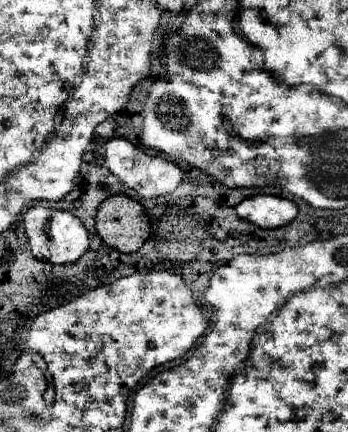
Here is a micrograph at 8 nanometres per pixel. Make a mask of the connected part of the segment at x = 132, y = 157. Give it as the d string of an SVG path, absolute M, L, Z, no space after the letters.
M113 138L105 144L107 156L105 156L105 166L129 188L133 188L141 198L155 198L155 196L165 196L173 192L179 182L183 180L183 170L175 164L169 162L161 156L149 156L143 150L135 148L129 140L125 138Z

